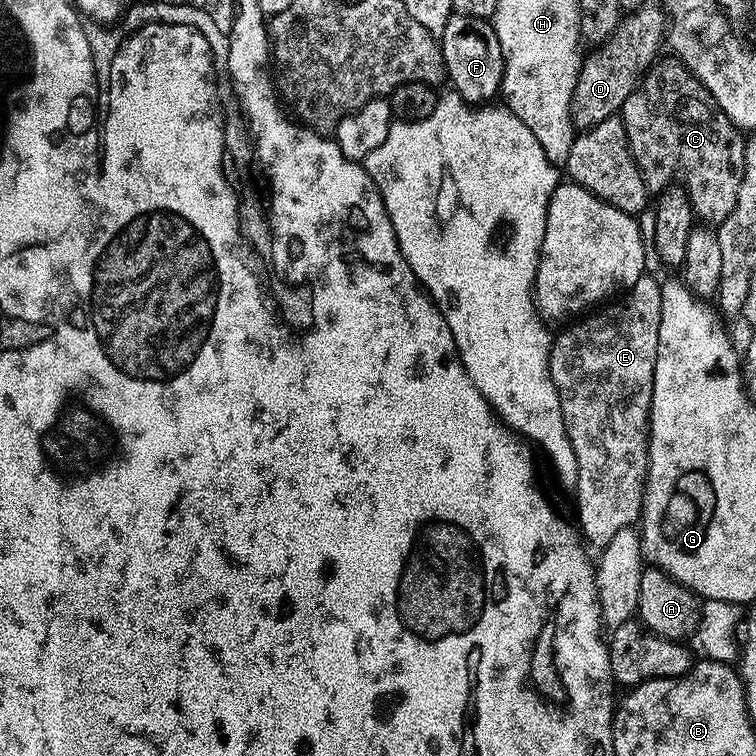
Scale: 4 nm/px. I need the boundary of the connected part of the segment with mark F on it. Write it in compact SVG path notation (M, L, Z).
M453 13L440 37L445 73L453 91L468 104L489 103L501 91L504 80L504 55L496 30L487 19Z

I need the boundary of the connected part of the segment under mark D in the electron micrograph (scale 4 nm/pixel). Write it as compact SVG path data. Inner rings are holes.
M645 4L636 11L631 11L622 21L607 45L597 47L592 53L583 57L578 74L578 82L574 82L574 94L570 98L570 118L576 130L587 130L598 126L610 116L617 115L626 98L639 87L645 72L655 63L658 50L664 42L667 29L667 17L661 7Z

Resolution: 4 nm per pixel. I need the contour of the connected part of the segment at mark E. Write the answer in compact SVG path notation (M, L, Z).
M651 274L640 276L632 288L612 302L617 304L609 303L604 306L609 308L601 307L596 310L601 312L585 315L581 324L569 323L564 326L569 328L562 329L560 333L557 331L550 350L550 378L560 399L566 434L570 438L570 446L574 446L574 458L578 458L578 478L574 489L576 516L580 519L578 532L596 550L606 547L618 530L633 527L639 521L644 505L644 479L648 476L648 415L652 409L658 326L662 318L660 286L661 281L655 280Z

